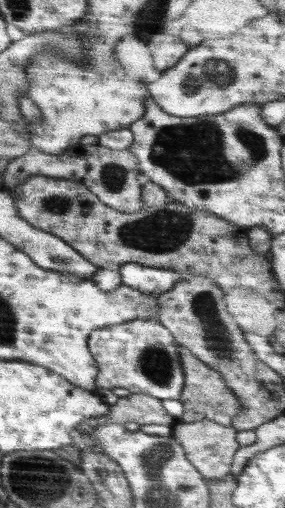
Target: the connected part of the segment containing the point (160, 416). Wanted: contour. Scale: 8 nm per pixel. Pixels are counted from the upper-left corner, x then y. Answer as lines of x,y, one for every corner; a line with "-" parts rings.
131,394
120,397
116,404
111,405
106,416
100,418
89,418
85,420
79,430
81,433
89,433
96,425
106,423
118,423
134,421
142,424
164,424
173,426
177,420
168,415
162,407
159,398
148,396
148,394

